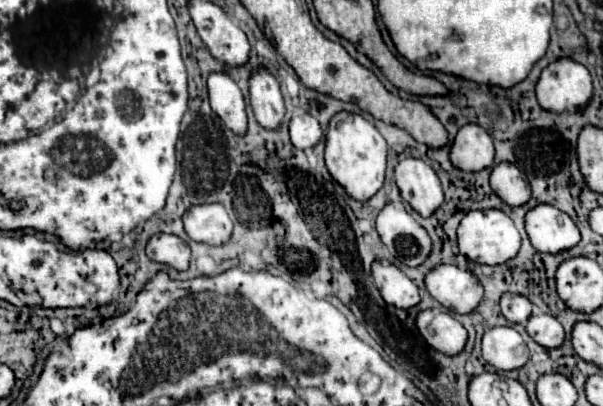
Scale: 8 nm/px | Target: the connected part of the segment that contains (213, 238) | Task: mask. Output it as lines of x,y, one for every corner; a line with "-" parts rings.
196,204
186,210
182,216
186,234
196,242
206,242
212,246
224,244
232,234
232,220
228,218
224,206
214,204

